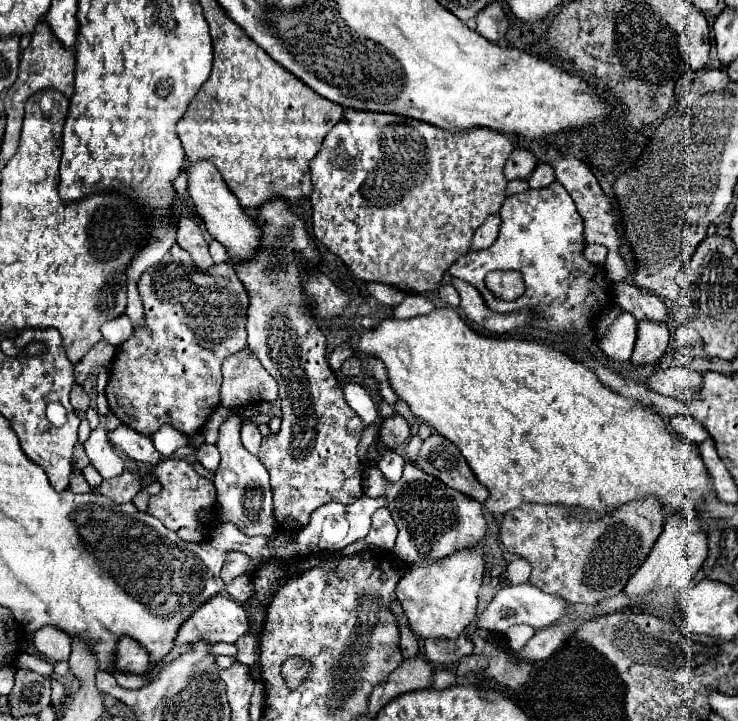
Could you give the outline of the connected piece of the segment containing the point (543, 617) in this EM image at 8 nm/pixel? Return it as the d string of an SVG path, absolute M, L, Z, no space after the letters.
M527 582L499 590L487 610L501 610L501 632L505 632L513 624L547 628L569 612L569 604Z

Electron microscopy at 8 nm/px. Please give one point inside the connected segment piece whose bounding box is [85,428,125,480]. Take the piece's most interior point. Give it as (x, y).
(104, 458)

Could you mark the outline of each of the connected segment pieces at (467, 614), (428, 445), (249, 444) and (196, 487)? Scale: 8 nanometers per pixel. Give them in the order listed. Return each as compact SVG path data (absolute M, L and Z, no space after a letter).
M481 542L473 550L451 554L429 566L413 566L409 572L405 572L405 576L401 576L395 588L395 598L399 600L409 628L417 638L455 640L475 620L477 592L485 570L485 556L487 546Z
M431 434L415 460L415 466L423 472L435 476L437 480L445 482L449 488L455 488L463 492L465 496L471 496L477 502L485 502L489 492L483 484L477 482L475 474L471 472L469 464L461 456L455 444L451 444L447 438L439 434Z
M253 422L243 424L243 428L241 428L241 442L243 442L243 446L245 446L251 454L259 454L261 434L259 434L259 428L257 428Z
M173 458L159 462L155 468L155 476L161 482L161 492L151 496L147 512L151 516L159 518L169 530L177 532L177 536L181 540L201 542L205 538L205 524L199 520L197 512L199 512L199 508L213 508L215 506L217 492L215 492L213 482L199 476L187 460L173 460Z

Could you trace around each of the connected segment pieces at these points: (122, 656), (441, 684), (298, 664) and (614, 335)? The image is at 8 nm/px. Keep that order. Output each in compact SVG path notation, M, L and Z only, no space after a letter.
M123 638L119 642L119 648L117 648L115 666L121 672L141 674L149 666L149 654L137 642L133 642L131 638Z
M437 668L437 672L435 672L435 682L433 682L433 686L435 686L437 690L443 690L443 688L449 688L449 686L453 686L455 682L457 682L455 674L451 674L449 670L443 670L443 668Z
M287 660L285 662L285 666L283 666L283 676L285 676L285 680L287 680L287 684L289 684L289 688L297 688L303 680L305 680L305 676L307 676L307 672L309 672L309 664L305 662L305 660Z
M621 312L621 316L609 326L604 338L599 342L603 353L611 360L627 362L630 359L637 336L638 321L629 314Z

